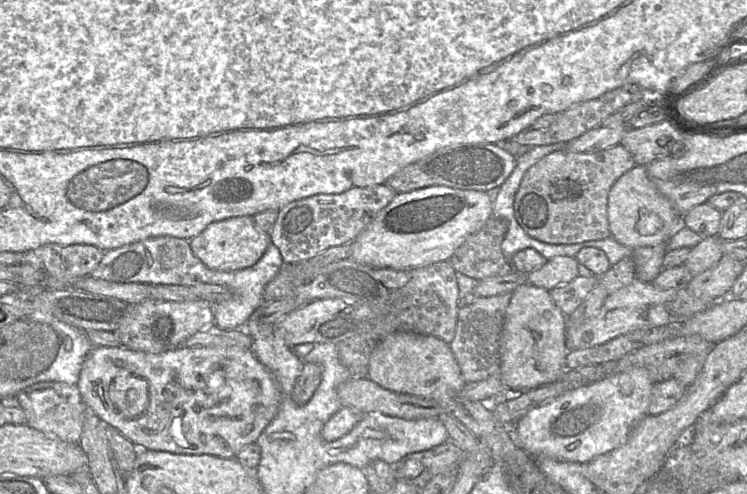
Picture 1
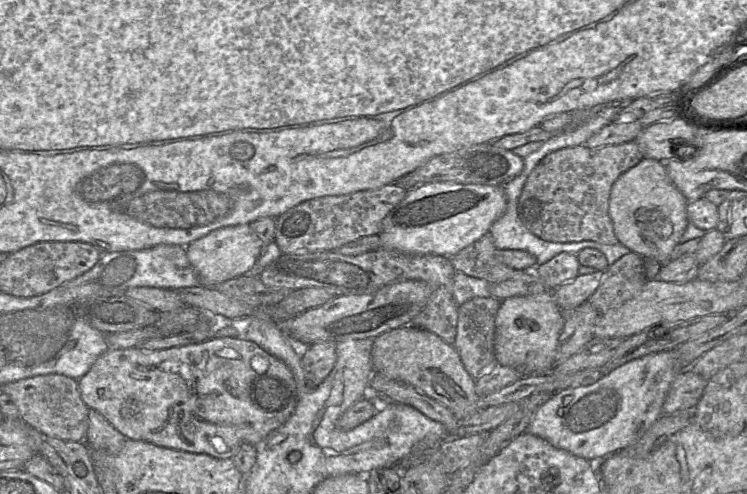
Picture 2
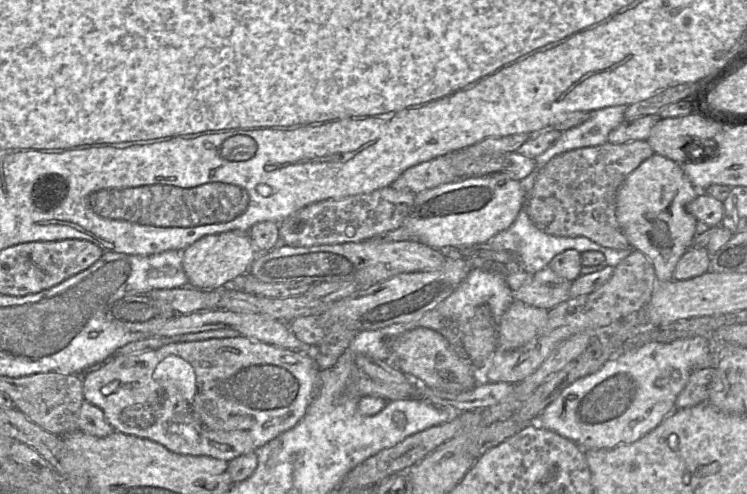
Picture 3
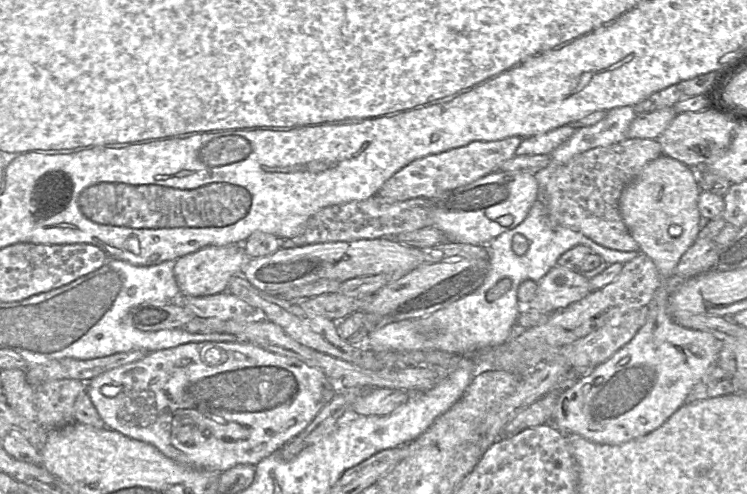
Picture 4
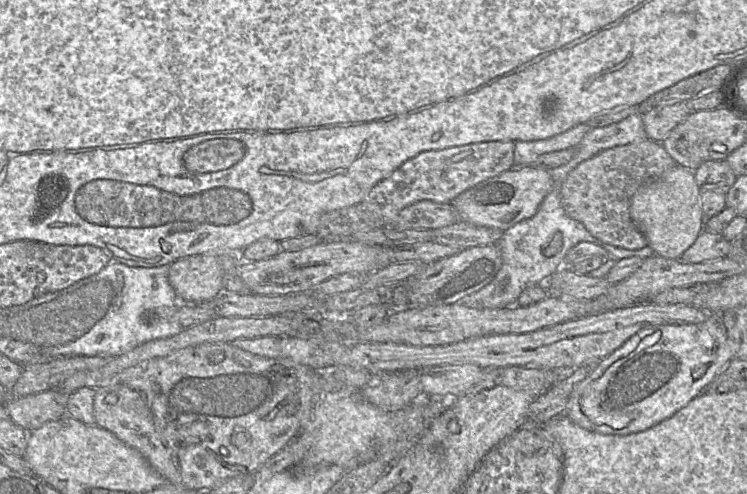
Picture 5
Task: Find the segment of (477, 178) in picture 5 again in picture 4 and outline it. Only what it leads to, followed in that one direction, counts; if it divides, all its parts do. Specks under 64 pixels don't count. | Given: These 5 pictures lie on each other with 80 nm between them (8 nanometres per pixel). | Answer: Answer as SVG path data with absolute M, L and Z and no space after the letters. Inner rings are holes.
M512 136L495 141L473 141L465 146L453 148L437 154L427 155L418 158L402 167L394 173L380 188L377 195L389 201L405 201L412 198L424 197L428 199L437 199L443 193L471 183L489 173L500 169L500 166L507 160L513 158L516 150L523 138Z

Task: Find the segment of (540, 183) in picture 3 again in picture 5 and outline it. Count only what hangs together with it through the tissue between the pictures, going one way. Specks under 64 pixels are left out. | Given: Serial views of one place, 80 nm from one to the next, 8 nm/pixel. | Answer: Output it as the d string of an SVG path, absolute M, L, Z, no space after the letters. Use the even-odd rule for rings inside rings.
M648 138L603 150L567 175L561 187L561 204L568 216L581 222L599 240L624 249L641 249L648 242L630 216L631 198L640 186L661 177L676 164L661 143Z

